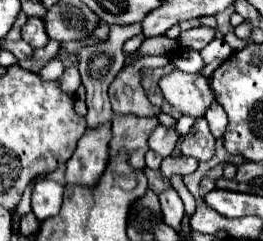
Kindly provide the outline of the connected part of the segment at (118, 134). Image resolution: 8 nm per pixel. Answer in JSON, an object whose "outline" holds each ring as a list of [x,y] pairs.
{"outline":[[[113,116],[113,140],[109,144],[111,158],[123,146],[125,136],[129,134],[129,164],[135,170],[145,170],[145,152],[149,150],[147,138],[157,126],[157,118],[139,118],[139,116]]]}

